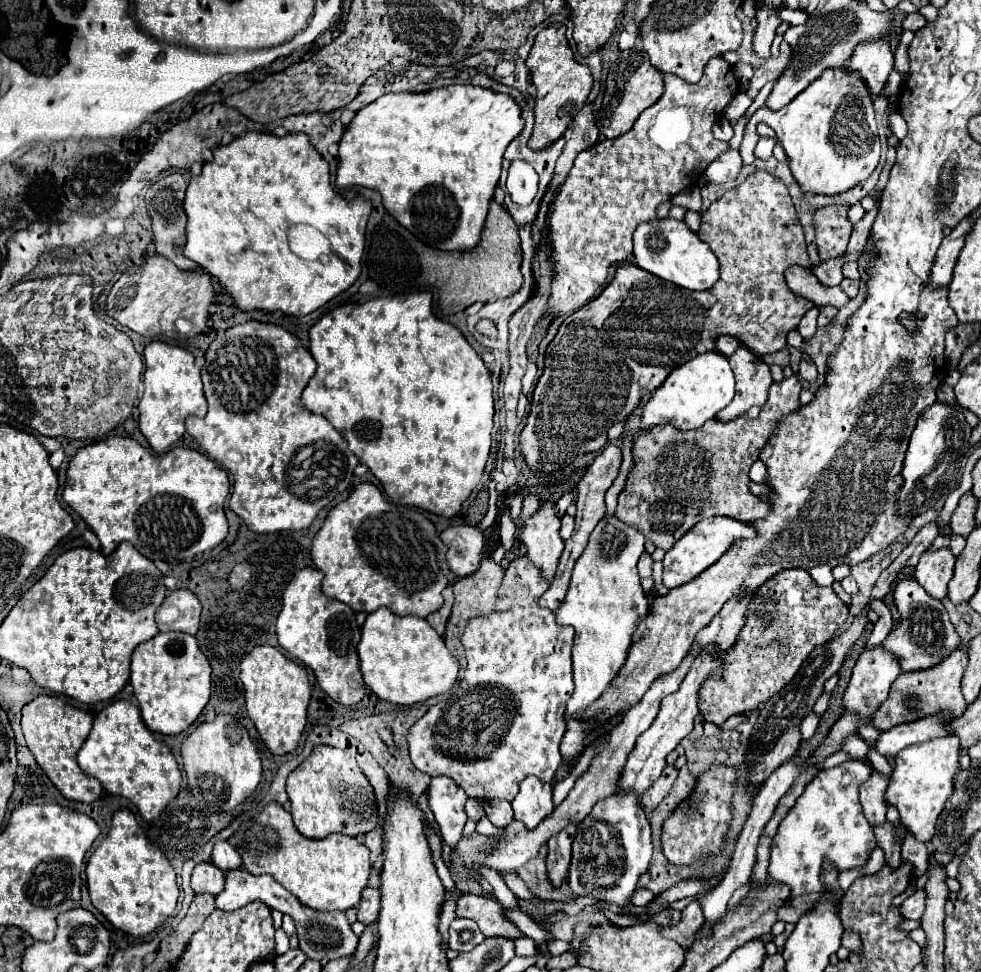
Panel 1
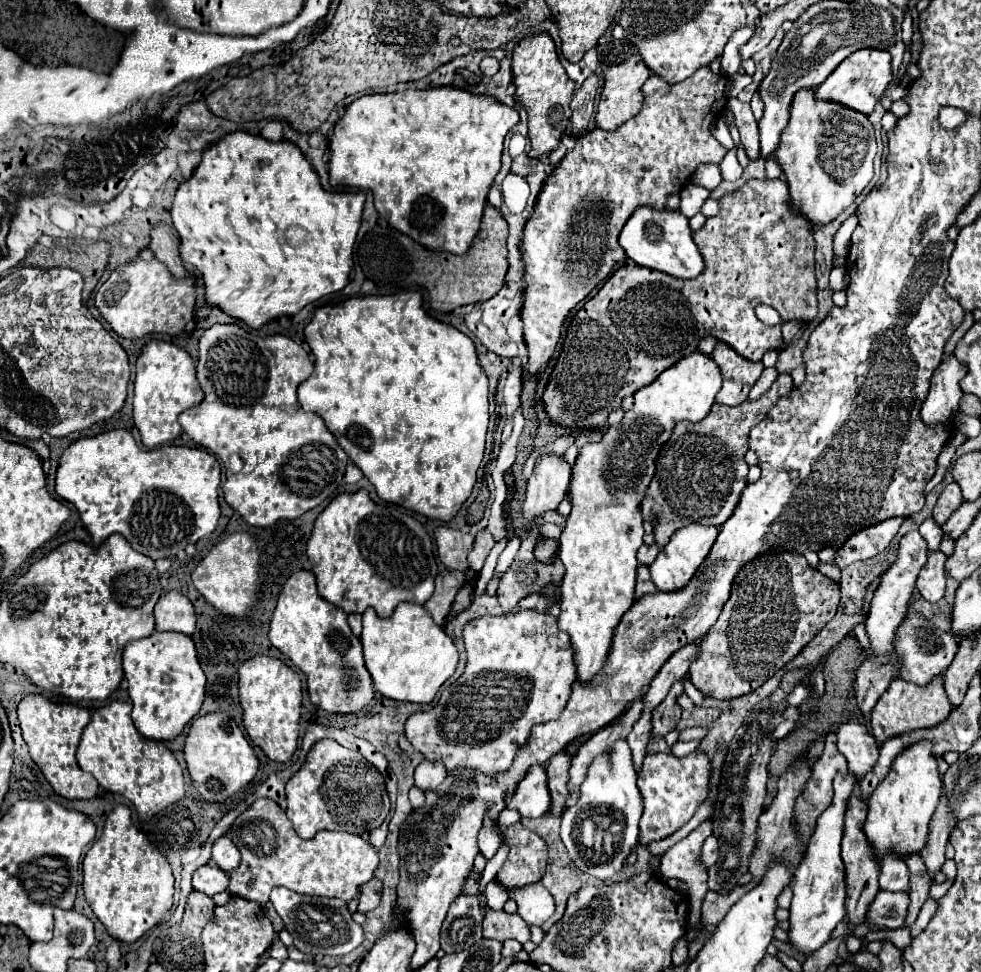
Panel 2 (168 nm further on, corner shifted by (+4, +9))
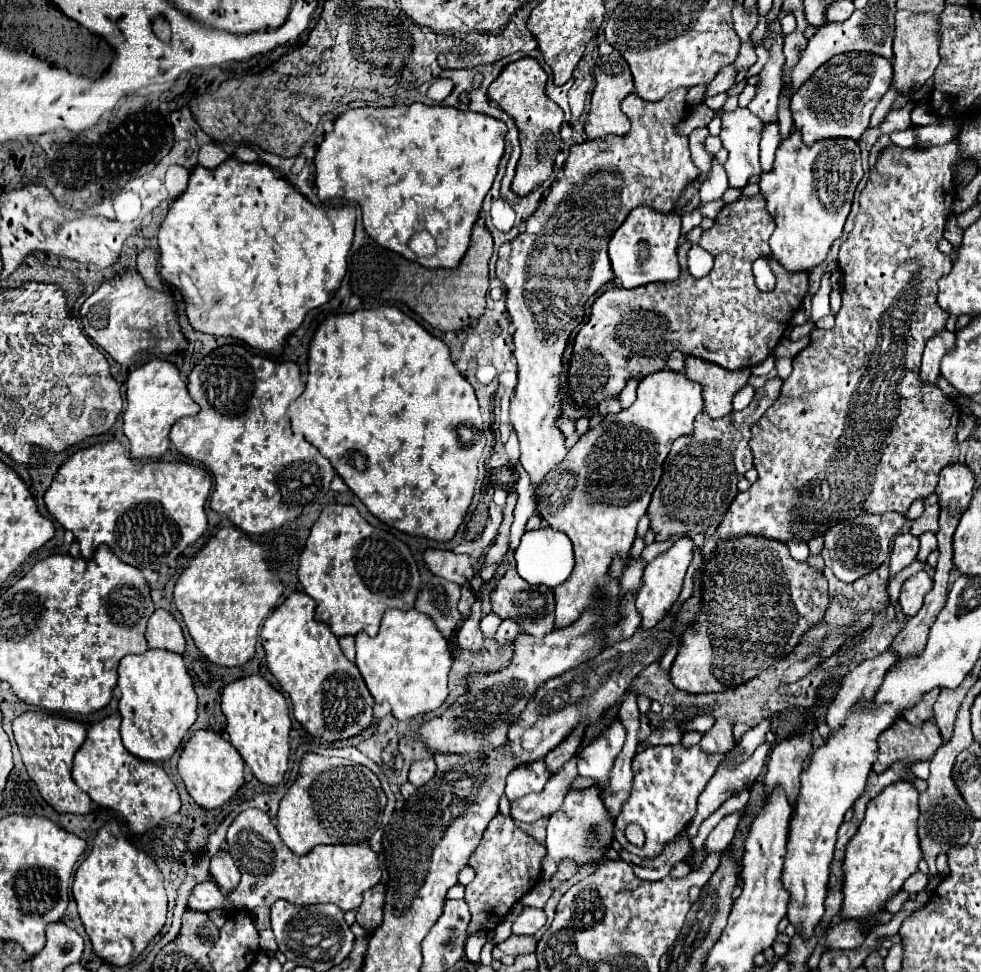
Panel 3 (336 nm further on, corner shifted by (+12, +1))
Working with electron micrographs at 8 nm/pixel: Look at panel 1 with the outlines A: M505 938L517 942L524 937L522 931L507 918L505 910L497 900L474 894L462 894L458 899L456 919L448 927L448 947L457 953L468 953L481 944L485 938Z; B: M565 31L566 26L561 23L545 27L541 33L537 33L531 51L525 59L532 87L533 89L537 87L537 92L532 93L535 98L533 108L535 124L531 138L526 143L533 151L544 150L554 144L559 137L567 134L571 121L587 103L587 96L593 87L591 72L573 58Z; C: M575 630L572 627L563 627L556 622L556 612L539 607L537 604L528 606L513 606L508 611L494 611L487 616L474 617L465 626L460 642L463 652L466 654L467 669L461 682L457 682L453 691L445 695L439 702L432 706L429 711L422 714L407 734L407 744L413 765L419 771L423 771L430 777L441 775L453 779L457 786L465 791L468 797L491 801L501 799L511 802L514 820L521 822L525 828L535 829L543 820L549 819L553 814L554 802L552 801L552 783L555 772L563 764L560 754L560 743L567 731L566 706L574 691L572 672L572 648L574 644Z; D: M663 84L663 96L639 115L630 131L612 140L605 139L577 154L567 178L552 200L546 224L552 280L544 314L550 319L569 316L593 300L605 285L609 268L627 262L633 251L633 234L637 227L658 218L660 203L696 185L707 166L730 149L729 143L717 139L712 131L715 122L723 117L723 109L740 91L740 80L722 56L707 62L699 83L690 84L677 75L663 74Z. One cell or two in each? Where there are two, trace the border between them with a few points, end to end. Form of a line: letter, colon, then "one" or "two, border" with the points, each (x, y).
A: two, border (456, 917), (470, 918), (485, 937)
B: one
C: two, border (550, 782), (542, 782), (534, 774), (528, 775), (519, 784), (512, 801)
D: one

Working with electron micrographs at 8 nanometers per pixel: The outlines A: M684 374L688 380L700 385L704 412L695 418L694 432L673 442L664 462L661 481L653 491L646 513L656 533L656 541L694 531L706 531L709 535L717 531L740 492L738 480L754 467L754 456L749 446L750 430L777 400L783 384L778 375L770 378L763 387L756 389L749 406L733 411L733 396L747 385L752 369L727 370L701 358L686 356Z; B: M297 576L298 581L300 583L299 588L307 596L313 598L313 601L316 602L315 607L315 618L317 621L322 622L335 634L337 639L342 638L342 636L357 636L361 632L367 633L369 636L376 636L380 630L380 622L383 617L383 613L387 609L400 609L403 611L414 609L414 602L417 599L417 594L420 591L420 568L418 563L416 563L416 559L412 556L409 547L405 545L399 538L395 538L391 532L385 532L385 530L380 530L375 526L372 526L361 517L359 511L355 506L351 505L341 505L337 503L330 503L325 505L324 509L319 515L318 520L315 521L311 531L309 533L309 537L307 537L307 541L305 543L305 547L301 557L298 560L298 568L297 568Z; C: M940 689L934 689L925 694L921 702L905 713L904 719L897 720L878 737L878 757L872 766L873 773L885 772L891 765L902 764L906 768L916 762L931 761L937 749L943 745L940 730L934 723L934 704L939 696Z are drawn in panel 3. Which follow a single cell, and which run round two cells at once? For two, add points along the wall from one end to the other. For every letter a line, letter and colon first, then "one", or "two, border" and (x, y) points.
A: two, border (704, 410), (710, 417), (714, 418), (720, 418), (732, 411)
B: one
C: two, border (904, 718), (913, 725), (921, 725), (926, 722), (933, 723)

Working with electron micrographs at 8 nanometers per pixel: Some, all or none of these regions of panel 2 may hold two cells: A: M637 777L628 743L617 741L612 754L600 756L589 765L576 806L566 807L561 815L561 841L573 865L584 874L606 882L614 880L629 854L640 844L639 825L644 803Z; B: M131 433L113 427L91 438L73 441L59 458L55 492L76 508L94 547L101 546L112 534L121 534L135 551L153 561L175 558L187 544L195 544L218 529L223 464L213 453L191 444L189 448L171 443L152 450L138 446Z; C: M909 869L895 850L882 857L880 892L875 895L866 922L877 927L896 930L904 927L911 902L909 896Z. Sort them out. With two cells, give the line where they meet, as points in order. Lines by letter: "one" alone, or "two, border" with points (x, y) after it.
A: one
B: one
C: two, border (880, 890), (906, 891), (908, 893)

